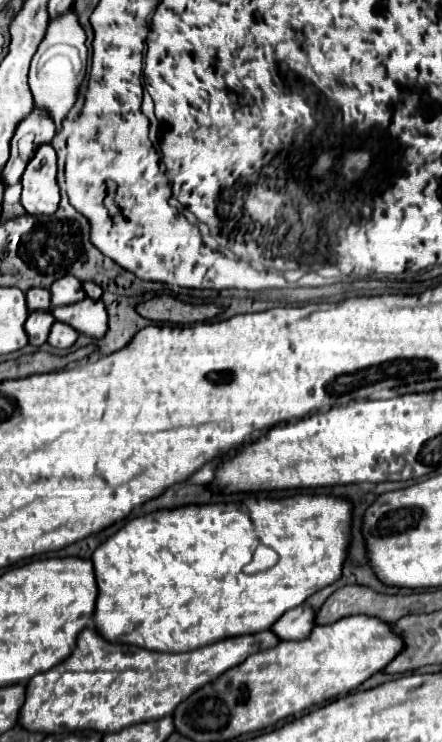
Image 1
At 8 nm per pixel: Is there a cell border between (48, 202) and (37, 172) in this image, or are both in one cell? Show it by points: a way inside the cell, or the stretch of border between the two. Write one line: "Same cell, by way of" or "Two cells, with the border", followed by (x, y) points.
Same cell, by way of (43, 187)

